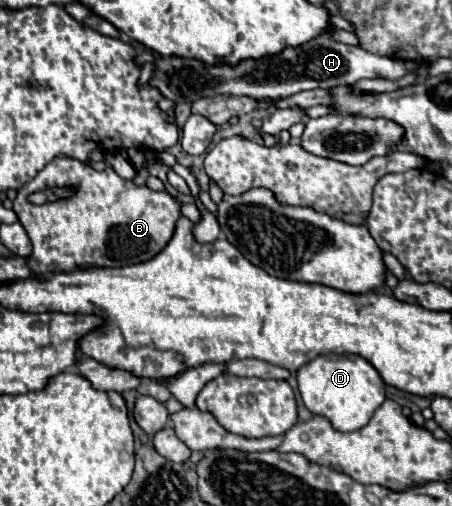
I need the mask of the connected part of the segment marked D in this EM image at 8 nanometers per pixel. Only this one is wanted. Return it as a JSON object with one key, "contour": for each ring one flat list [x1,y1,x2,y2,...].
{"contour":[[357,354,317,356,297,370,297,382,305,406,313,414,331,420,331,424,341,432,363,428,385,400,385,384,379,372]]}

